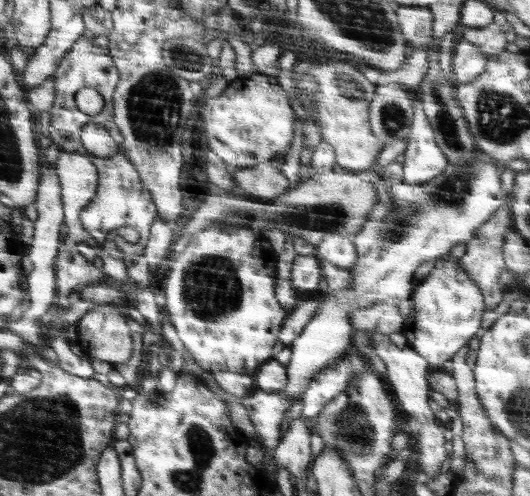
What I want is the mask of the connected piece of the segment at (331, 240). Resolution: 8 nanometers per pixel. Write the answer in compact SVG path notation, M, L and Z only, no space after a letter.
M328 232L322 242L315 246L314 254L321 260L327 260L340 268L354 267L359 260L359 251L355 241L349 236L340 236L340 233Z

